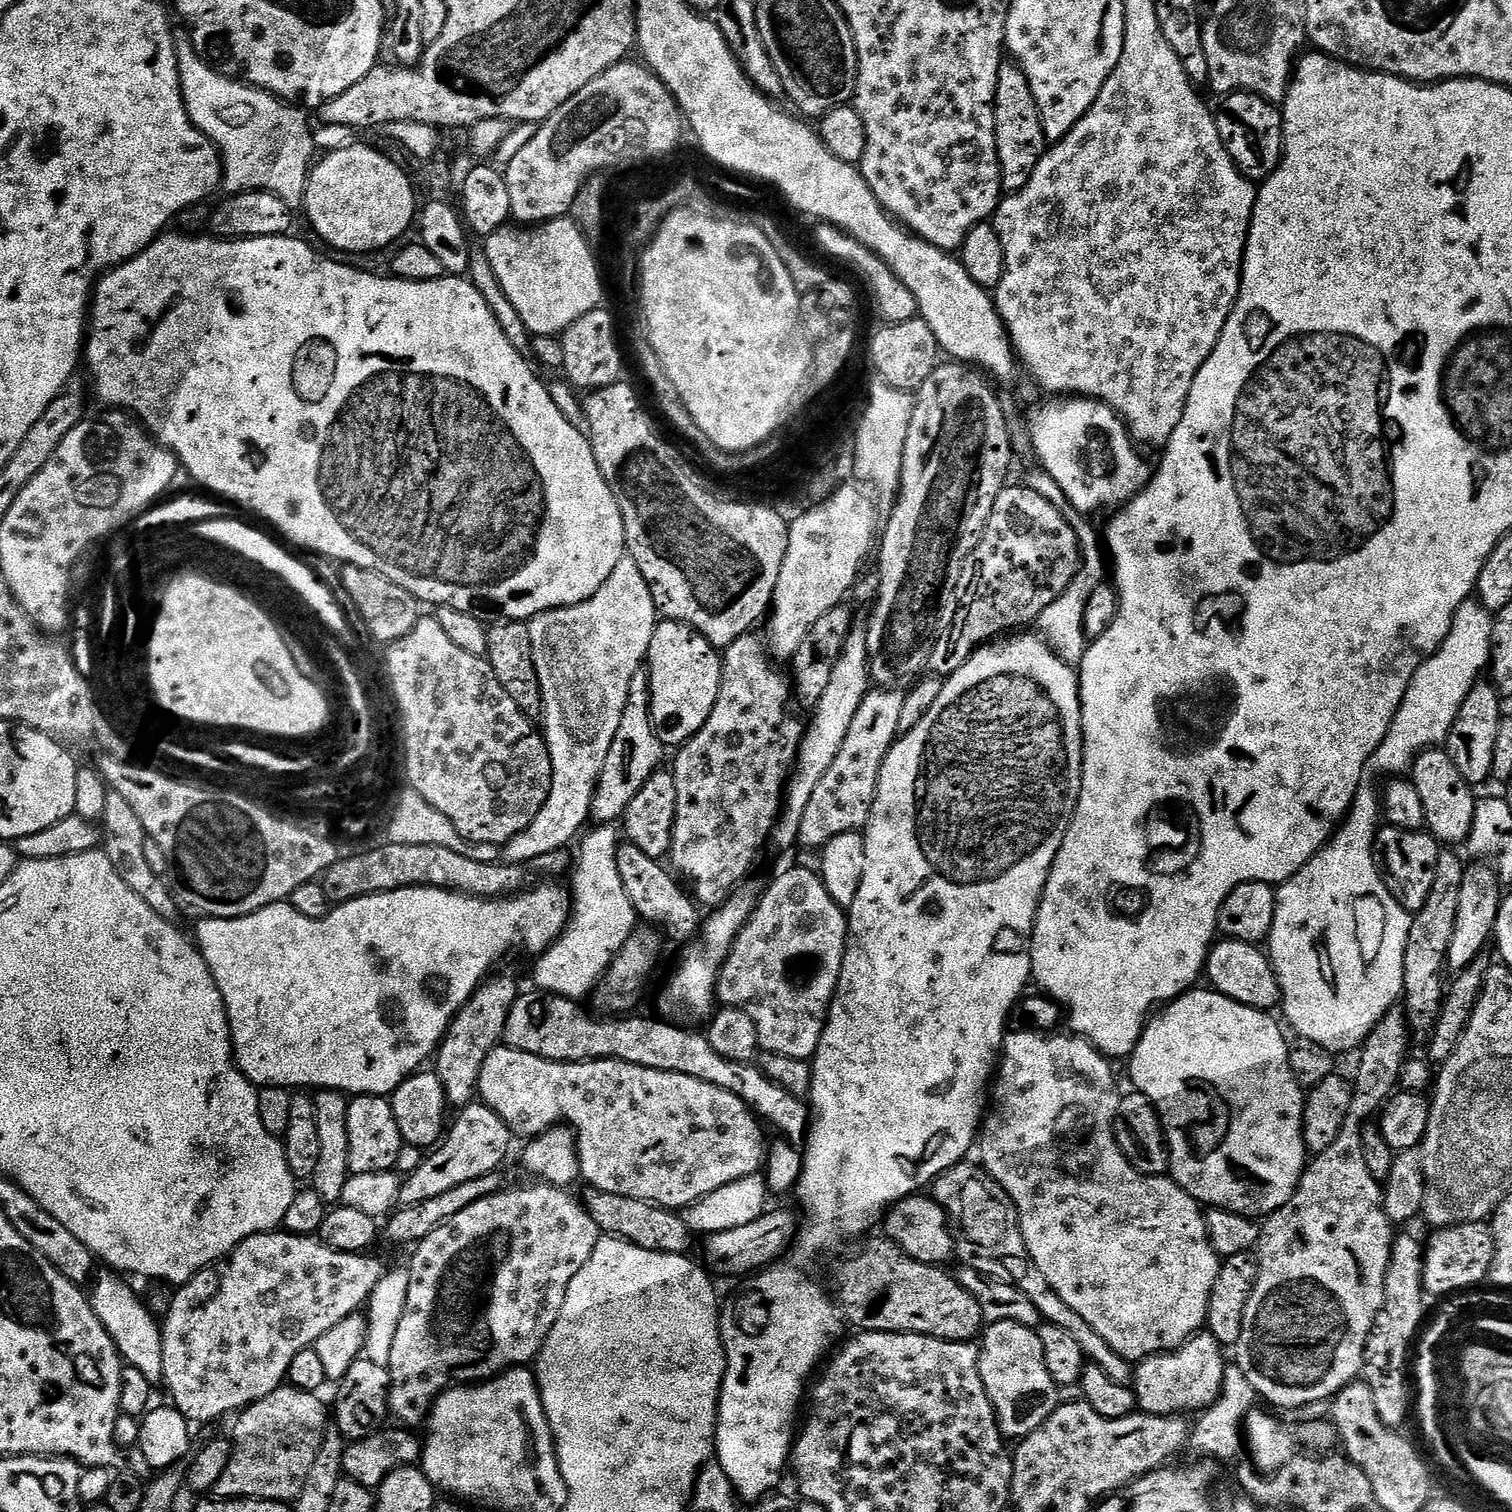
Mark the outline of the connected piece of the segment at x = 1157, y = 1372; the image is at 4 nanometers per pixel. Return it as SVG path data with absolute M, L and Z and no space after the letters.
M1206 1330L1191 1336L1186 1343L1170 1352L1161 1352L1159 1356L1150 1356L1139 1361L1134 1368L1134 1391L1136 1407L1149 1416L1175 1416L1177 1414L1200 1414L1211 1407L1219 1397L1223 1386L1223 1372L1226 1365L1225 1349Z

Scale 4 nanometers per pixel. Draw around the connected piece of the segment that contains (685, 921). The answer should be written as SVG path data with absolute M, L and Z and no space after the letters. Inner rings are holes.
M629 842L621 843L617 847L615 861L626 896L637 915L649 923L658 925L666 936L668 934L676 942L688 939L691 941L701 928L702 914L698 912L697 903L674 880L675 875L666 866L665 869L659 861L650 858Z

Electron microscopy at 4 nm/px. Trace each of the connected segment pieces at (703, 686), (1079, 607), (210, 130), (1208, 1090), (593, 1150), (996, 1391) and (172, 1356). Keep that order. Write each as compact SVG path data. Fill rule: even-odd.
M661 619L654 630L646 661L652 679L652 725L666 746L685 744L710 718L720 689L721 653L702 633L677 620Z
M1035 471L1029 474L1026 486L1030 490L1034 490L1034 494L1042 494L1042 498L1046 498L1050 502L1050 506L1054 506L1054 510L1063 514L1066 522L1070 522L1070 526L1080 543L1080 555L1082 557L1080 569L1074 574L1067 590L1057 600L1050 602L1050 606L1046 606L1046 610L1042 610L1038 621L1039 627L1048 628L1046 640L1047 643L1052 645L1053 651L1063 657L1068 664L1076 666L1079 665L1080 659L1084 657L1084 649L1090 643L1088 637L1084 634L1084 615L1086 614L1086 604L1090 602L1090 596L1094 594L1094 590L1098 590L1100 584L1105 583L1104 556L1106 560L1106 552L1102 547L1101 533L1099 536L1096 533L1095 526L1088 521L1091 519L1072 505L1070 498L1066 494L1062 494L1062 486L1058 486L1058 482L1054 482L1054 478L1050 478L1048 472Z
M187 31L175 33L176 57L180 89L184 95L184 105L188 116L207 140L211 140L220 151L222 161L222 188L225 193L272 192L282 202L299 209L304 202L304 188L308 185L308 173L313 163L312 132L308 129L308 116L299 112L299 107L289 106L263 88L253 88L240 78L233 78L217 70L209 61L197 52Z
M1189 990L1182 996L1176 997L1163 1009L1161 1016L1153 1015L1144 1026L1144 1033L1140 1036L1138 1046L1132 1051L1127 1061L1128 1072L1132 1075L1131 1087L1141 1092L1156 1108L1160 1120L1164 1124L1164 1135L1168 1137L1168 1162L1170 1165L1171 1179L1186 1194L1195 1198L1197 1204L1208 1208L1221 1208L1227 1212L1237 1212L1243 1216L1253 1218L1267 1218L1273 1212L1277 1212L1296 1192L1300 1184L1300 1178L1304 1175L1306 1161L1310 1153L1304 1146L1304 1101L1305 1089L1294 1078L1290 1070L1290 1054L1288 1053L1289 1037L1284 1037L1285 1029L1281 1021L1272 1017L1271 1011L1254 1006L1246 1006L1229 996L1223 996L1221 992L1207 990L1208 992L1196 992Z
M498 1046L486 1058L484 1071L480 1074L479 1099L512 1131L513 1137L535 1138L547 1132L549 1128L557 1127L563 1122L569 1129L578 1133L578 1155L580 1157L580 1176L585 1185L596 1188L606 1194L622 1194L625 1198L635 1200L650 1200L659 1208L687 1210L694 1202L706 1198L706 1194L714 1194L714 1190L722 1190L730 1182L738 1182L747 1176L755 1176L766 1164L766 1143L761 1121L755 1112L748 1107L742 1098L738 1098L730 1090L722 1090L710 1082L702 1082L690 1074L663 1072L657 1068L647 1068L631 1064L625 1060L586 1060L579 1064L565 1064L563 1060L547 1060L534 1054L526 1054L517 1048Z
M998 1322L983 1329L983 1340L984 1344L979 1345L980 1373L1000 1424L1000 1434L1005 1438L1029 1436L1054 1414L1062 1400L1058 1385L1050 1378L1050 1370L1046 1370L1040 1333L1018 1322Z
M283 1230L274 1232L259 1232L256 1236L246 1238L233 1252L229 1252L222 1260L216 1261L208 1268L197 1274L188 1283L179 1285L175 1289L176 1297L172 1300L172 1305L168 1308L168 1317L162 1320L162 1331L164 1341L162 1342L162 1370L164 1371L163 1387L168 1387L168 1392L172 1395L171 1403L179 1412L189 1420L200 1424L208 1424L211 1420L216 1420L219 1416L228 1416L239 1413L248 1407L249 1404L258 1402L266 1398L274 1389L281 1387L285 1383L290 1362L294 1362L297 1354L302 1354L302 1350L313 1347L330 1326L338 1326L342 1318L357 1315L367 1305L370 1294L374 1286L384 1277L386 1264L383 1264L378 1257L373 1254L361 1254L358 1252L339 1252L333 1248L328 1248L321 1244L319 1239L312 1236L293 1236L292 1233Z

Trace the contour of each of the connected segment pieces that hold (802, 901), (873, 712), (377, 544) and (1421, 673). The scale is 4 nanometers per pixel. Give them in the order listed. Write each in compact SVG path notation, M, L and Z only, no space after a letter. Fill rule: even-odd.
M797 866L790 868L765 890L760 905L757 908L755 905L748 923L741 928L720 971L715 997L721 1005L737 1008L754 1018L754 1026L758 1026L758 1042L764 1052L811 1061L820 1045L822 1030L828 1022L828 1008L836 997L836 987L842 974L848 945L848 918L845 909L830 898L824 881L817 873Z
M884 690L879 694L881 696L868 695L862 706L858 706L858 714L854 714L854 722L850 722L850 734L846 734L846 742L842 742L842 750L838 750L834 766L826 770L822 782L818 782L814 794L810 794L800 827L799 843L805 849L823 849L830 838L838 838L838 834L847 832L860 832L868 825L884 759L902 728L900 715L904 705L895 691Z
M161 234L149 248L142 249L137 256L124 264L105 271L95 281L94 295L90 300L90 319L86 324L86 343L82 349L83 359L88 364L88 372L92 375L92 384L96 387L96 396L112 410L123 410L131 414L151 435L157 444L164 445L176 455L179 467L184 468L191 479L204 484L213 484L218 494L225 501L241 504L252 512L257 512L264 520L269 520L286 539L308 552L317 552L320 556L329 556L332 560L340 560L341 565L353 564L366 570L380 572L390 582L397 583L420 602L439 606L445 604L454 610L484 614L488 604L493 604L504 620L527 622L533 616L549 612L551 608L574 606L578 602L588 600L602 587L606 578L614 574L614 566L626 555L624 547L624 523L622 510L610 490L606 486L606 478L602 478L602 470L598 470L598 462L594 458L592 441L583 431L580 432L568 421L568 416L556 405L554 397L548 393L548 388L536 377L537 369L514 346L510 346L510 338L502 334L502 326L498 326L495 314L486 306L486 298L482 298L479 290L472 285L471 280L461 278L456 274L445 274L439 280L430 282L410 282L398 280L391 275L375 276L372 272L363 272L360 268L351 268L348 264L339 264L336 260L327 260L320 252L315 252L304 240L295 240L295 235L267 236L253 240L233 240L217 238L211 234L205 236L168 236Z
M1476 598L1462 602L1462 606L1454 614L1450 634L1442 642L1442 646L1428 660L1423 660L1410 678L1410 686L1402 698L1402 706L1398 706L1398 714L1394 714L1394 722L1386 734L1386 738L1372 755L1371 763L1377 764L1388 774L1404 774L1411 769L1412 761L1417 755L1433 746L1440 746L1447 741L1448 732L1458 718L1458 710L1462 710L1462 702L1466 694L1485 675L1492 658L1492 625L1493 613L1483 607Z

